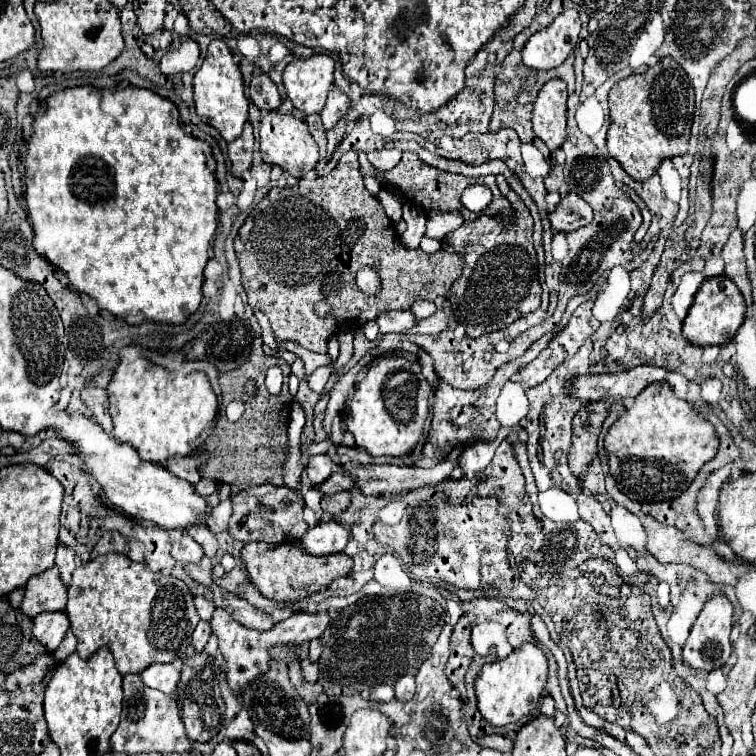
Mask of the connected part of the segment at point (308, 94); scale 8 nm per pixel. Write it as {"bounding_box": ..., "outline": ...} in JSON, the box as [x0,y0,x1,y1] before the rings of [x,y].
{"bounding_box":[283,53,333,113],"outline":[[[325,53],[291,61],[283,71],[283,85],[295,109],[319,113],[333,85],[333,59]]]}

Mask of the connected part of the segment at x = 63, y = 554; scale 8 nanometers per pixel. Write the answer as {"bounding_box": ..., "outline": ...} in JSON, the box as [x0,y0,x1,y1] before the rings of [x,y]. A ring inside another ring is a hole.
{"bounding_box":[55,543,75,587],"outline":[[[59,543],[57,545],[57,557],[55,557],[55,565],[59,567],[61,571],[61,579],[65,579],[67,587],[71,585],[71,575],[75,571],[75,551],[69,547],[69,545],[63,545]]]}

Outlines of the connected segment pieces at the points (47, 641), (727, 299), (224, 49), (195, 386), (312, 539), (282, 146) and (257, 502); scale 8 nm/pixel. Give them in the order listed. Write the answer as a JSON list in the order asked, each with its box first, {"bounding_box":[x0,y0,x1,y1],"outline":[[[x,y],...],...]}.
[{"bounding_box":[33,611,69,651],"outline":[[[45,611],[33,619],[33,635],[41,641],[49,651],[55,651],[69,629],[69,619],[65,611]]]},{"bounding_box":[683,275,745,347],"outline":[[[723,275],[711,277],[703,281],[701,289],[695,295],[693,305],[689,307],[689,313],[683,321],[683,337],[689,343],[701,345],[701,347],[725,345],[735,337],[743,319],[745,319],[745,299],[739,293],[737,285],[729,277],[723,277]]]},{"bounding_box":[193,39,249,141],"outline":[[[213,39],[207,49],[207,57],[193,79],[193,91],[195,91],[195,109],[201,121],[213,125],[225,141],[233,141],[241,135],[243,125],[247,121],[249,113],[249,101],[243,93],[243,79],[241,71],[233,61],[231,49],[225,45],[223,39]]]},{"bounding_box":[107,347,219,463],"outline":[[[123,347],[119,367],[107,387],[115,437],[129,443],[151,463],[163,463],[169,457],[187,457],[205,443],[207,429],[215,423],[219,399],[207,373],[173,373],[153,363],[153,353],[143,347]]]},{"bounding_box":[299,521,349,555],"outline":[[[327,521],[309,527],[305,537],[299,539],[299,543],[311,555],[329,555],[329,553],[343,551],[347,539],[349,539],[349,529],[345,525],[337,521]]]},{"bounding_box":[261,111,319,179],"outline":[[[267,111],[261,119],[261,157],[269,165],[279,165],[283,171],[289,171],[293,177],[301,179],[309,171],[313,171],[315,163],[319,161],[319,151],[317,143],[309,133],[309,127],[305,121],[295,119],[291,113],[281,113],[281,111]]]},{"bounding_box":[229,485,307,543],"outline":[[[261,485],[257,487],[257,493],[253,491],[239,491],[231,499],[233,503],[233,515],[229,523],[229,533],[239,539],[239,541],[265,541],[265,543],[289,543],[299,539],[307,523],[303,521],[303,497],[299,495],[297,489],[291,487],[275,487],[275,485]]]}]

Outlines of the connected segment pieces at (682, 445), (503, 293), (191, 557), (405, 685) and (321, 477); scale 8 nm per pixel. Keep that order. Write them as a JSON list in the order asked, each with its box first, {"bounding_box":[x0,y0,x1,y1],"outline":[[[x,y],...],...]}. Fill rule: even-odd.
[{"bounding_box":[605,383,717,503],"outline":[[[669,383],[645,387],[611,425],[605,437],[609,467],[619,481],[619,489],[639,503],[679,497],[691,485],[699,469],[715,457],[717,445],[713,425],[687,405],[687,401],[675,397]]]},{"bounding_box":[443,217,541,337],"outline":[[[491,217],[465,221],[459,229],[443,237],[443,249],[453,249],[455,253],[467,251],[465,269],[451,285],[447,299],[457,323],[465,327],[469,337],[507,329],[513,321],[525,317],[541,305],[541,285],[537,277],[533,237],[527,237],[527,243],[517,241],[515,229],[497,229],[497,221]]]},{"bounding_box":[171,535,203,563],"outline":[[[183,535],[179,541],[173,543],[173,549],[171,549],[171,555],[181,563],[199,563],[201,557],[203,557],[203,547],[189,535]]]},{"bounding_box":[395,675,415,703],"outline":[[[405,675],[395,683],[395,699],[405,703],[415,695],[415,679],[413,675]]]},{"bounding_box":[307,455,333,485],"outline":[[[313,455],[309,457],[307,465],[307,477],[313,485],[323,483],[333,473],[333,461],[329,455]]]}]

